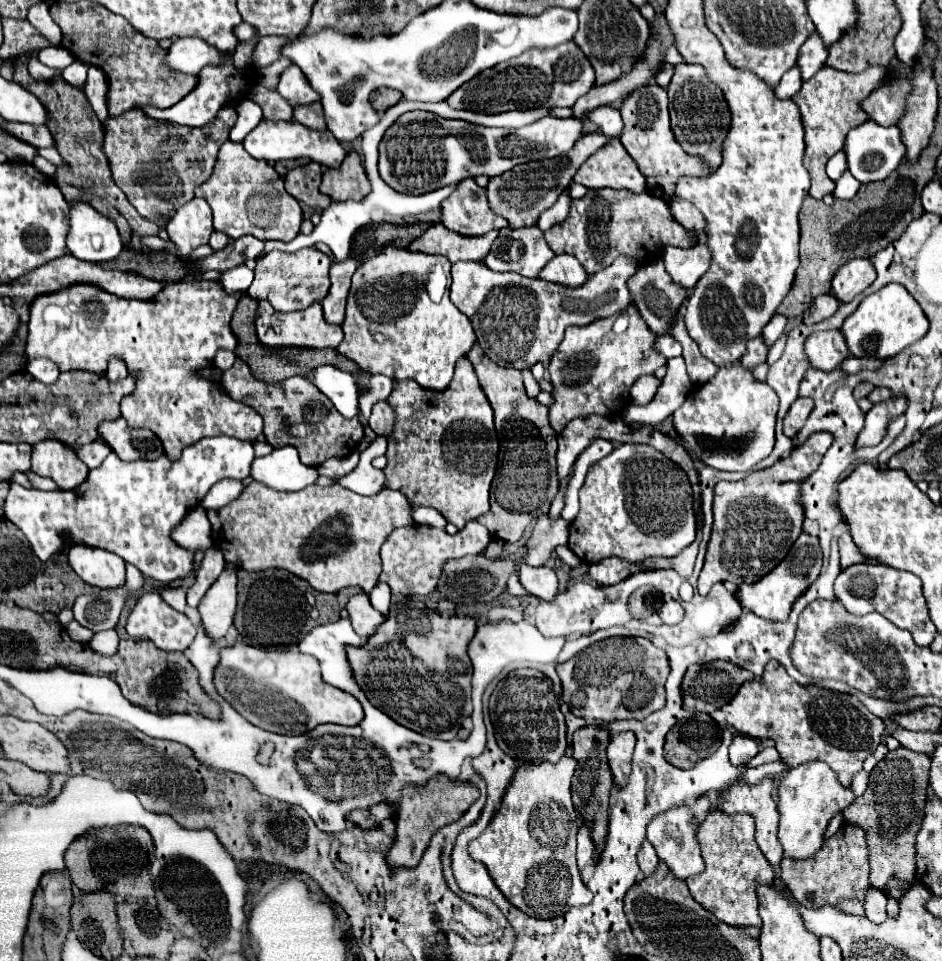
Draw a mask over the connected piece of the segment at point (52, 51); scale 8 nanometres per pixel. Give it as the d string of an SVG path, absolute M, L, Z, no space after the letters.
M50 46L44 48L38 52L38 60L49 66L50 68L58 68L58 70L62 70L62 68L66 68L66 66L70 66L76 58L71 52L66 52L66 48L62 48L62 46Z

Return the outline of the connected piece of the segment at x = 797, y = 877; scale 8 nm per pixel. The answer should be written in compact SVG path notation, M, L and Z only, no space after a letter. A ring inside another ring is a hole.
M842 824L842 828L826 838L824 846L814 858L808 860L790 860L782 858L780 862L780 878L790 894L808 908L834 906L840 912L864 916L864 894L870 888L868 884L868 848L864 840L864 830L854 824Z

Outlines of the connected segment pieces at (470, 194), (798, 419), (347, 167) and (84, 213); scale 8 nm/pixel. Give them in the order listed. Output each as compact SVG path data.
M474 178L462 180L442 202L442 224L464 236L478 236L508 226L502 216L496 216L488 208L484 188L480 188Z
M798 398L790 406L788 414L784 416L784 434L794 438L798 434L798 430L804 426L804 422L806 422L808 414L812 412L812 408L814 408L814 402L810 398Z
M348 150L340 168L328 168L324 172L320 192L332 200L362 200L370 192L370 182L356 150Z
M70 204L70 230L66 244L72 256L88 262L114 260L124 248L114 220L98 216L90 204Z

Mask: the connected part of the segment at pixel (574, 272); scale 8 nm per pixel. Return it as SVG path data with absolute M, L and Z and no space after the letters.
M562 254L562 256L554 256L544 266L544 270L540 272L540 278L574 288L574 286L582 286L588 280L588 274L582 268L582 264L578 264L578 260L574 256Z

